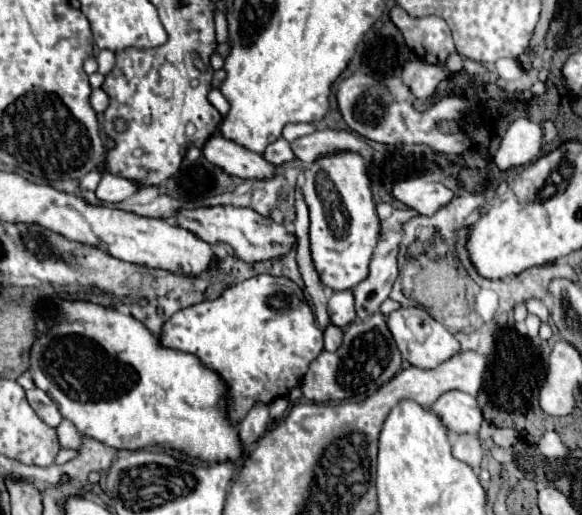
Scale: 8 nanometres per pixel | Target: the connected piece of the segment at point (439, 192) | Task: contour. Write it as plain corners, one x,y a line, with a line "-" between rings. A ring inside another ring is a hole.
405,179
393,183
391,197
421,215
433,215
453,199
453,193
445,185
435,181

